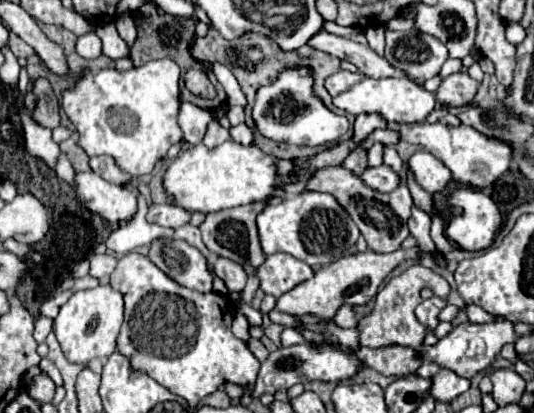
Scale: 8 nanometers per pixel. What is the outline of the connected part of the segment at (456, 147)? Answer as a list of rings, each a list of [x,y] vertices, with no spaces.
[[[364,113],[358,117],[358,125],[356,125],[358,143],[362,139],[366,139],[378,127],[380,129],[392,129],[392,131],[400,133],[400,137],[404,141],[414,143],[414,145],[422,145],[426,151],[436,155],[452,171],[452,177],[456,181],[478,187],[478,189],[492,185],[510,167],[512,149],[504,141],[488,139],[482,133],[478,133],[466,125],[452,127],[452,125],[444,125],[444,123],[426,123],[426,121],[422,121],[422,123],[386,123],[386,119],[382,119],[382,115],[366,115]]]

